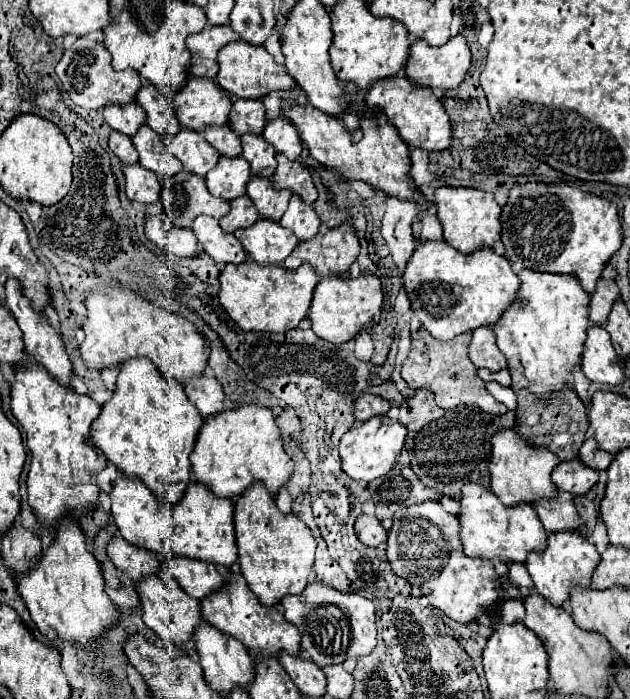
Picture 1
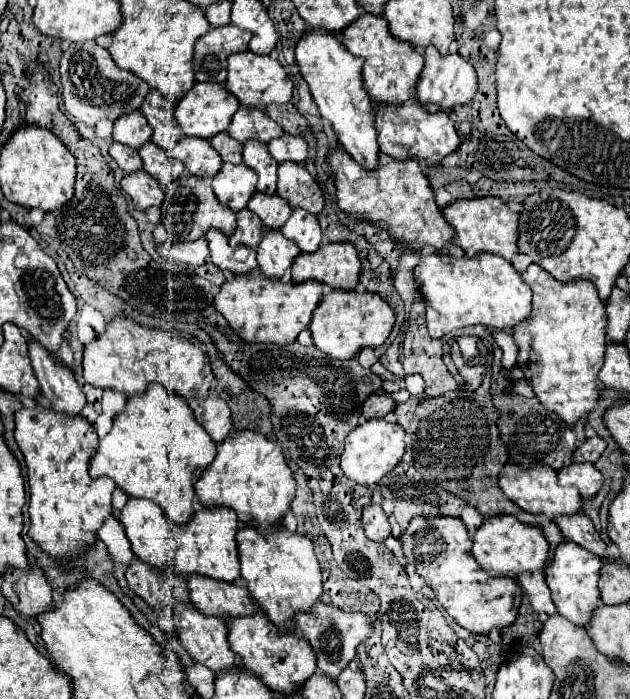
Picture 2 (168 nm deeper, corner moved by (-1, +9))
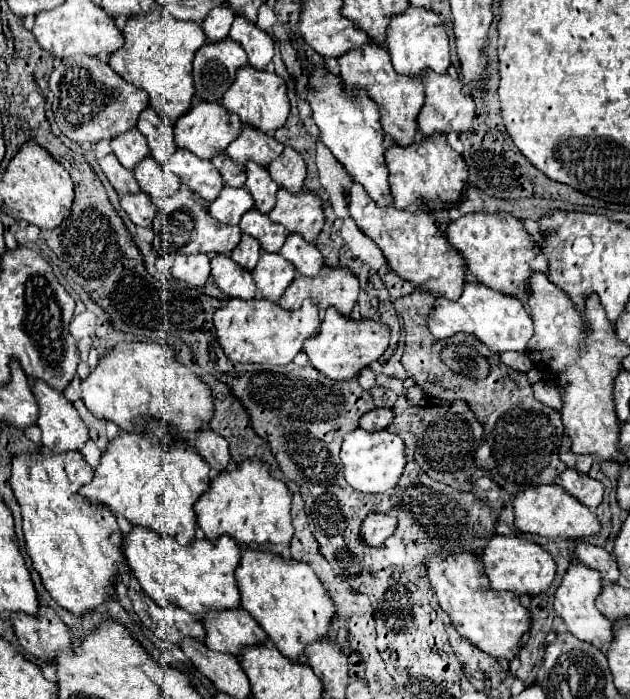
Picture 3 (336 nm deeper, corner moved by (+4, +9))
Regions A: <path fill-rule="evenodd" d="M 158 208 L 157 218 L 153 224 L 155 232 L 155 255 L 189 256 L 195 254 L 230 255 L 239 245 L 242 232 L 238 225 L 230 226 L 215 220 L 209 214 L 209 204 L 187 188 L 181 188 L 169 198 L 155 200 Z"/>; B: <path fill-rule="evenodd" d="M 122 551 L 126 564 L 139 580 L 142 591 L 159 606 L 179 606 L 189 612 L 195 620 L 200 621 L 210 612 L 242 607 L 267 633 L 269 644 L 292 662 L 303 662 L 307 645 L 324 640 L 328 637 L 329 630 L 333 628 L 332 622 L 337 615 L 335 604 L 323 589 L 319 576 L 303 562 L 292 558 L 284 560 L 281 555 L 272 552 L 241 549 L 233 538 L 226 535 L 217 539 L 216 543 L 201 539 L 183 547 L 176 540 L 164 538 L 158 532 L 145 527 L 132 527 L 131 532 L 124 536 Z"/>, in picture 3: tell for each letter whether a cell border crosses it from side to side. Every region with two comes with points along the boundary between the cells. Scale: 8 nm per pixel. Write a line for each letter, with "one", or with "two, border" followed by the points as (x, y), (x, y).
A: one
B: two, border (242, 549), (240, 551), (240, 560), (234, 572), (240, 606)

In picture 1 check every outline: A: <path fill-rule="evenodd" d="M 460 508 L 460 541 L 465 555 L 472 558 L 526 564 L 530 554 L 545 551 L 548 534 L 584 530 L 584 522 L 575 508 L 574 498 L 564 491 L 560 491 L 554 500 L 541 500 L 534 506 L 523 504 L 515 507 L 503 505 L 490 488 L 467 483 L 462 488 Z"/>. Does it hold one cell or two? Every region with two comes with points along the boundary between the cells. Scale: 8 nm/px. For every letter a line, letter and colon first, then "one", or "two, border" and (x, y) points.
A: two, border (534, 506), (533, 508), (540, 523), (548, 533)

